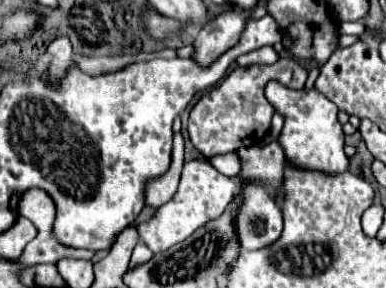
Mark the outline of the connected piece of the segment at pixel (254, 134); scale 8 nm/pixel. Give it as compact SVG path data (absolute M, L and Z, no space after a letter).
M282 56L276 64L270 66L236 66L216 88L206 92L192 108L190 122L188 122L188 134L198 152L202 152L206 158L234 152L240 146L260 144L270 128L270 120L274 114L274 108L264 96L264 88L270 80L282 82L288 88L302 90L304 82L308 78L308 70L302 68L294 58Z

